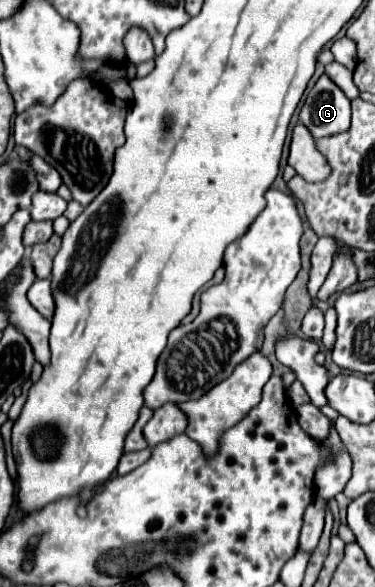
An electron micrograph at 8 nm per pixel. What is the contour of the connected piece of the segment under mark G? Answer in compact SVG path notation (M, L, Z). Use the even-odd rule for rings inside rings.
M322 74L306 96L300 122L316 140L342 134L350 128L350 100L326 74Z

